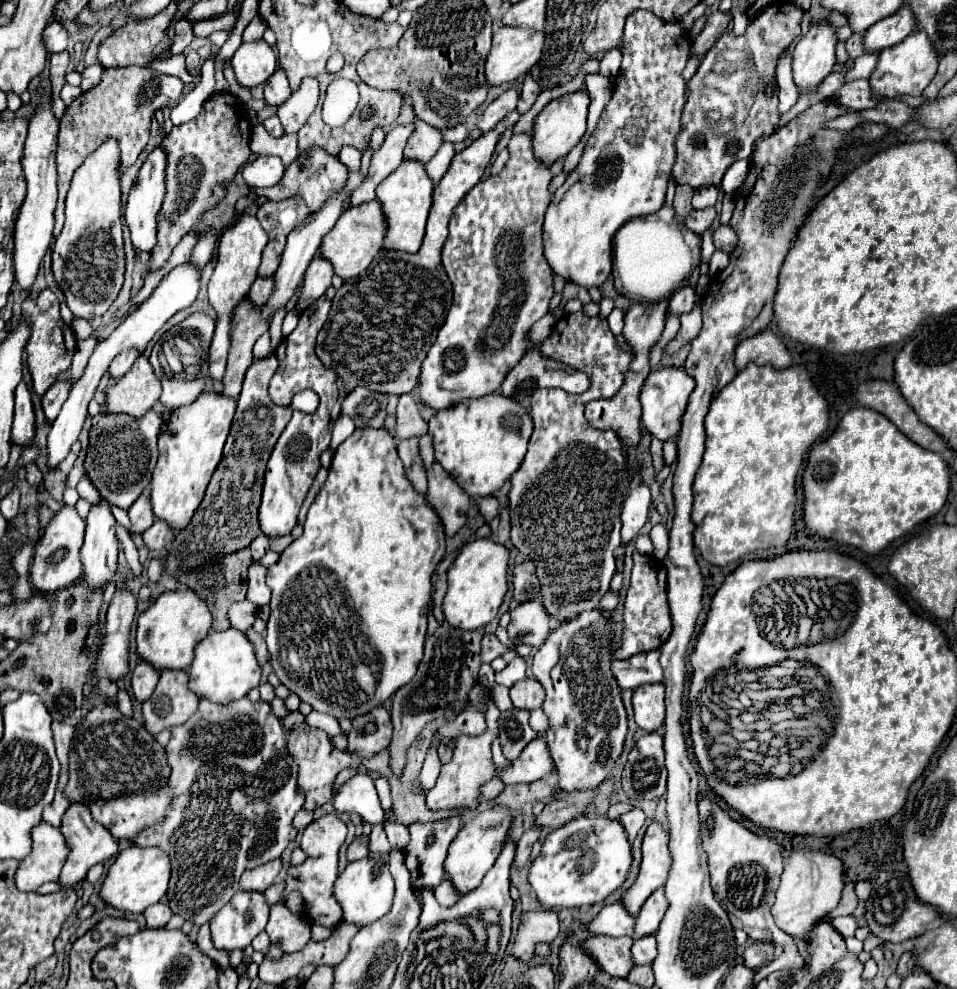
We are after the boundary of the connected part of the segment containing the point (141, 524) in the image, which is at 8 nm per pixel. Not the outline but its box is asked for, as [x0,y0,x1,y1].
[127,494,155,534]

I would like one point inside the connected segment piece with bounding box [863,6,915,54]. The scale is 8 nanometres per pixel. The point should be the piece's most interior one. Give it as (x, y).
(894, 29)

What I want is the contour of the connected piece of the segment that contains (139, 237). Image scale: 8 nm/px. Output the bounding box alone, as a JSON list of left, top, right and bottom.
[125,146,167,252]

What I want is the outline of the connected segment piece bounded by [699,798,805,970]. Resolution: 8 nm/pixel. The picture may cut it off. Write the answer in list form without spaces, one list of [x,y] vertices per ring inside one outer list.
[[[707,798],[699,802],[699,820],[701,820],[701,842],[709,860],[711,888],[723,910],[729,914],[733,928],[745,930],[749,938],[759,942],[769,940],[783,944],[785,952],[781,956],[781,962],[773,966],[773,970],[803,966],[805,958],[797,952],[797,946],[793,944],[791,936],[781,932],[771,916],[775,890],[779,886],[779,878],[783,872],[783,848],[771,838],[763,838],[749,832],[739,822],[731,820],[715,802]]]

